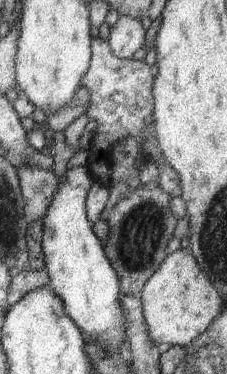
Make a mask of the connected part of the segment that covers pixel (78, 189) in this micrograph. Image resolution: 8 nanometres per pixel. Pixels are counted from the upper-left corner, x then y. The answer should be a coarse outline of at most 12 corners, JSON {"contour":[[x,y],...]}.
{"contour":[[87,164],[42,219],[50,289],[108,353],[128,342],[120,282],[86,215]]}

